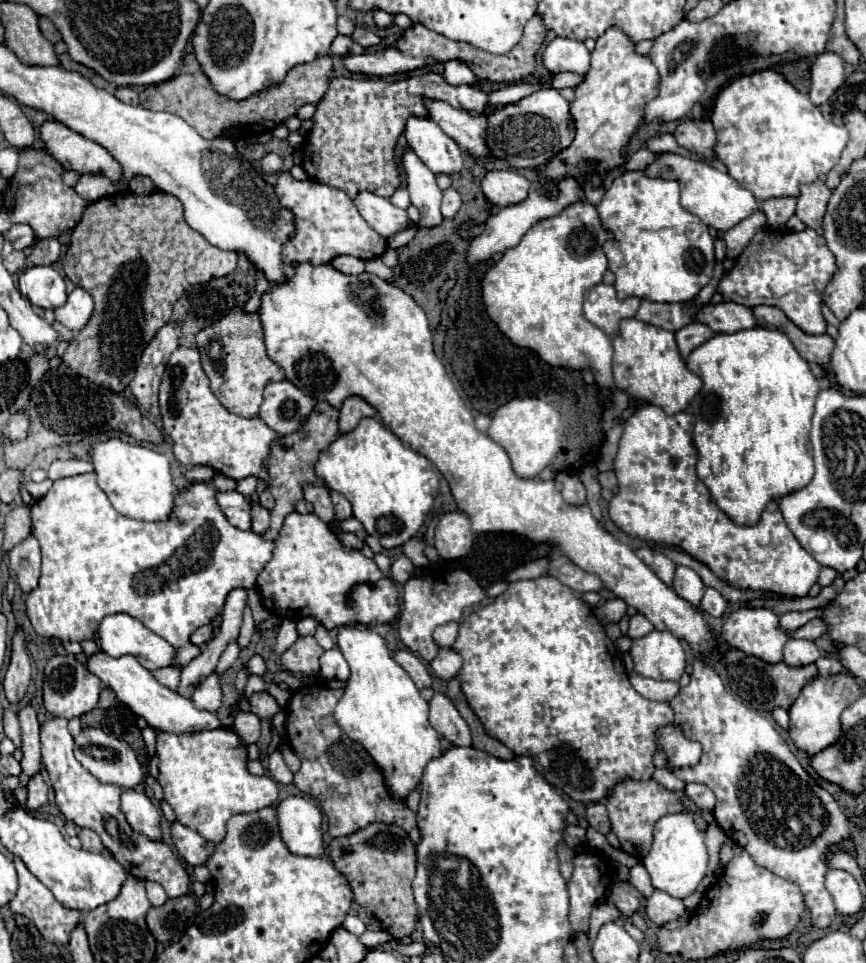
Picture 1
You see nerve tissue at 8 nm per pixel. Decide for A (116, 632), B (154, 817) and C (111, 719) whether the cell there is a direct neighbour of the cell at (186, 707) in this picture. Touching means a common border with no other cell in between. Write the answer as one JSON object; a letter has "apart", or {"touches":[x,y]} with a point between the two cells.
{"A":{"touches":[127,654]},"B":"apart","C":{"touches":[119,700]}}

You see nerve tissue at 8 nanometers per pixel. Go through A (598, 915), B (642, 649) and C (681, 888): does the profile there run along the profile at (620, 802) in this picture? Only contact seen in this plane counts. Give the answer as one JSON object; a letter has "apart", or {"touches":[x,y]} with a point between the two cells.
{"A":"apart","B":"apart","C":{"touches":[653,828]}}

